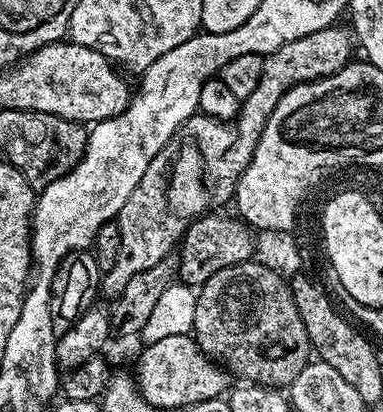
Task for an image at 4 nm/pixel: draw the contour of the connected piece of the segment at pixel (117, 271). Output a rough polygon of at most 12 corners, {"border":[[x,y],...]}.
{"border":[[348,28],[283,43],[232,123],[194,115],[115,218],[116,300],[234,200],[291,87],[350,64]]}

